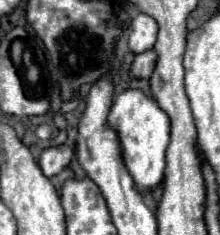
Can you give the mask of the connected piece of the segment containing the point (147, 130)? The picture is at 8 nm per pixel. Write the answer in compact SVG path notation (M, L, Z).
M138 89L122 91L110 113L108 113L108 125L118 133L120 147L122 147L122 159L128 167L128 173L132 175L136 189L142 195L150 195L152 189L156 189L162 181L164 167L166 167L166 147L170 143L170 119L168 115L156 105L154 99L144 95Z

